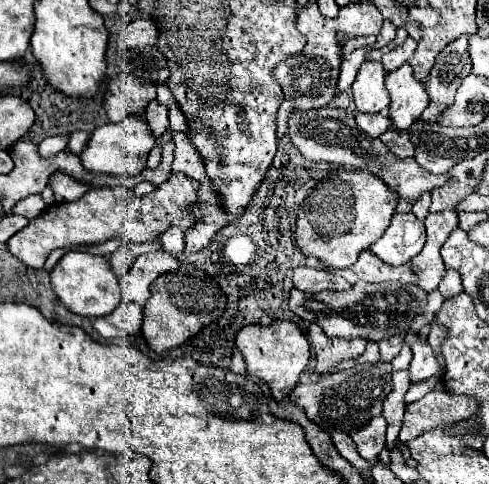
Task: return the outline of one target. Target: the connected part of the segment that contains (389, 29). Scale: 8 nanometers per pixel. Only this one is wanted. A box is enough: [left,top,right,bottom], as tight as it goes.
[373,20,395,48]

